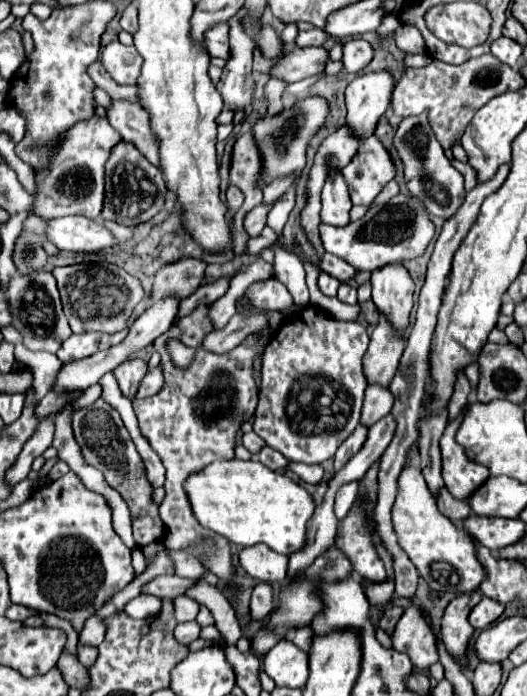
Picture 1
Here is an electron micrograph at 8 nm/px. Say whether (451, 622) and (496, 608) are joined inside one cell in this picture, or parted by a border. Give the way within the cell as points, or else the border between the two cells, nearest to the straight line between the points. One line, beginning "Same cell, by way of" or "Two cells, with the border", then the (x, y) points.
Two cells, with the border (475, 630), (472, 627), (472, 625), (470, 625), (468, 617), (470, 611), (475, 607), (475, 604), (479, 602), (479, 600), (483, 596)

